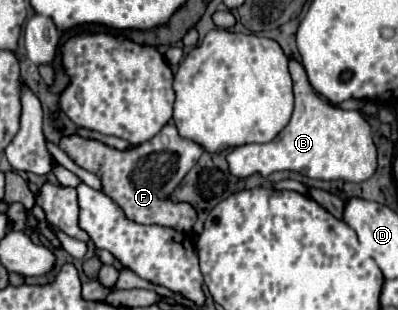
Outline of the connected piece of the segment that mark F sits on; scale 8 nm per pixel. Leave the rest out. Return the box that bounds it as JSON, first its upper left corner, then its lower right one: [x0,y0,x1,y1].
[60,121,202,233]

